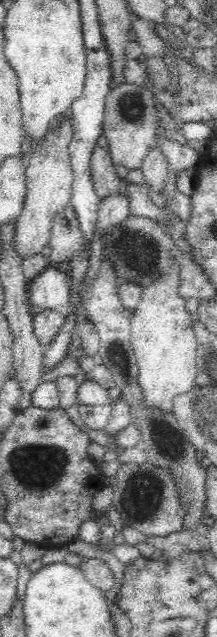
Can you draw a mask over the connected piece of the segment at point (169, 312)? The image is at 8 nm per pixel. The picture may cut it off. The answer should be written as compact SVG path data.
M173 262L169 268L169 274L161 276L159 280L155 280L149 288L143 288L141 300L137 304L137 308L130 313L130 331L134 355L138 362L137 382L141 387L143 398L141 403L145 404L147 409L155 409L163 411L163 413L173 413L174 401L179 394L185 394L194 387L194 380L197 374L196 367L196 332L194 324L191 323L191 317L185 307L183 300L178 293L180 284L180 276L178 264Z

